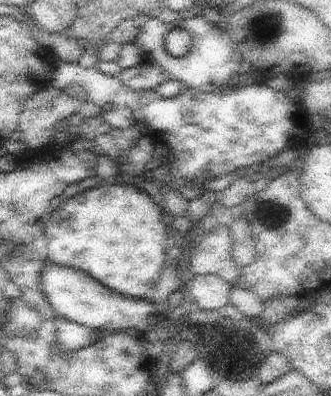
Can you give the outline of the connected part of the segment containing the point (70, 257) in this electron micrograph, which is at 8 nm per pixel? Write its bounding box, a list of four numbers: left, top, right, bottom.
[41,183,168,298]

